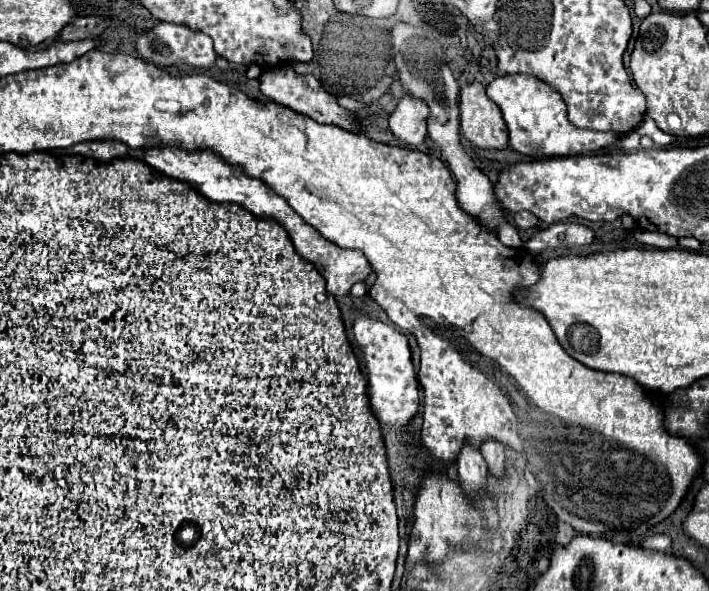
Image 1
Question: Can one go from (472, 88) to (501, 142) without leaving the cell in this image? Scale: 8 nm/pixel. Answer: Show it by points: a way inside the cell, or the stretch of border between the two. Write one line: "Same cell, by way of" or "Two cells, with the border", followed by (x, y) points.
Same cell, by way of (500, 136)

